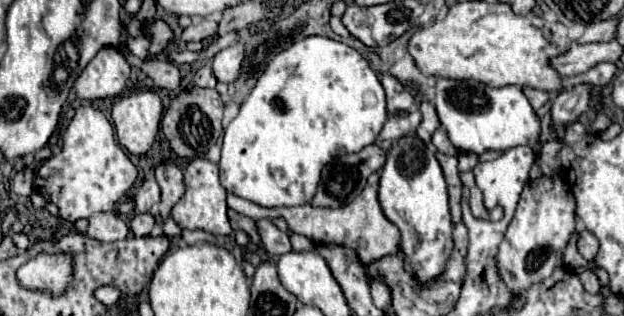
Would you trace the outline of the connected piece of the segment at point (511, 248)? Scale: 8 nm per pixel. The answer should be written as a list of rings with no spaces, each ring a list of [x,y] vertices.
[[[541,177],[531,181],[519,199],[515,217],[511,219],[505,239],[499,245],[497,269],[507,287],[531,287],[553,275],[563,265],[565,245],[575,229],[575,197],[565,189],[563,179]]]

